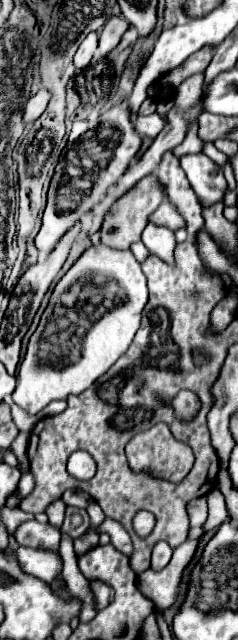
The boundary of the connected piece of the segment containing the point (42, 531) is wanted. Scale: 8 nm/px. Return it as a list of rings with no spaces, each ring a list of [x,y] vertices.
[[[36,520],[24,522],[16,530],[16,542],[20,546],[30,546],[30,548],[58,550],[60,538],[60,529],[50,526],[50,524],[38,524]]]

